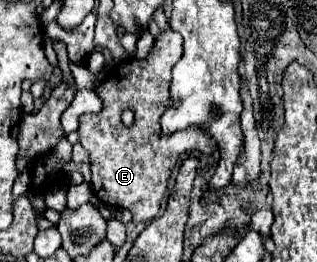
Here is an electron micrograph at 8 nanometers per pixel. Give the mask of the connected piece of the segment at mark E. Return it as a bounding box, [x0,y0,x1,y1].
[80,29,216,223]

